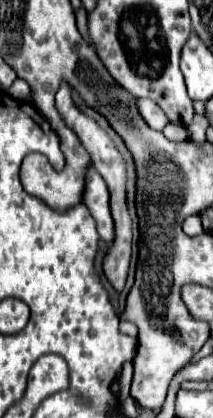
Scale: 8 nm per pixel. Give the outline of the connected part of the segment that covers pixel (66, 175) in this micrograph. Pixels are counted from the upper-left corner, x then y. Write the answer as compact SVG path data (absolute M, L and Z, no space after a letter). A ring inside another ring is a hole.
M51 97L49 105L51 107L47 107L47 117L45 119L51 123L53 131L57 133L57 137L61 141L61 151L65 153L65 159L67 159L65 169L57 173L57 171L51 169L51 165L47 165L45 161L42 161L42 156L45 155L31 153L24 158L23 165L21 165L21 183L23 183L23 187L25 187L27 193L31 193L35 197L41 197L49 207L63 211L63 209L69 209L69 207L81 203L81 195L85 191L85 171L91 165L91 159L89 159L87 151L83 149L83 145L79 143L77 135L59 117L59 113L55 109L55 97Z

